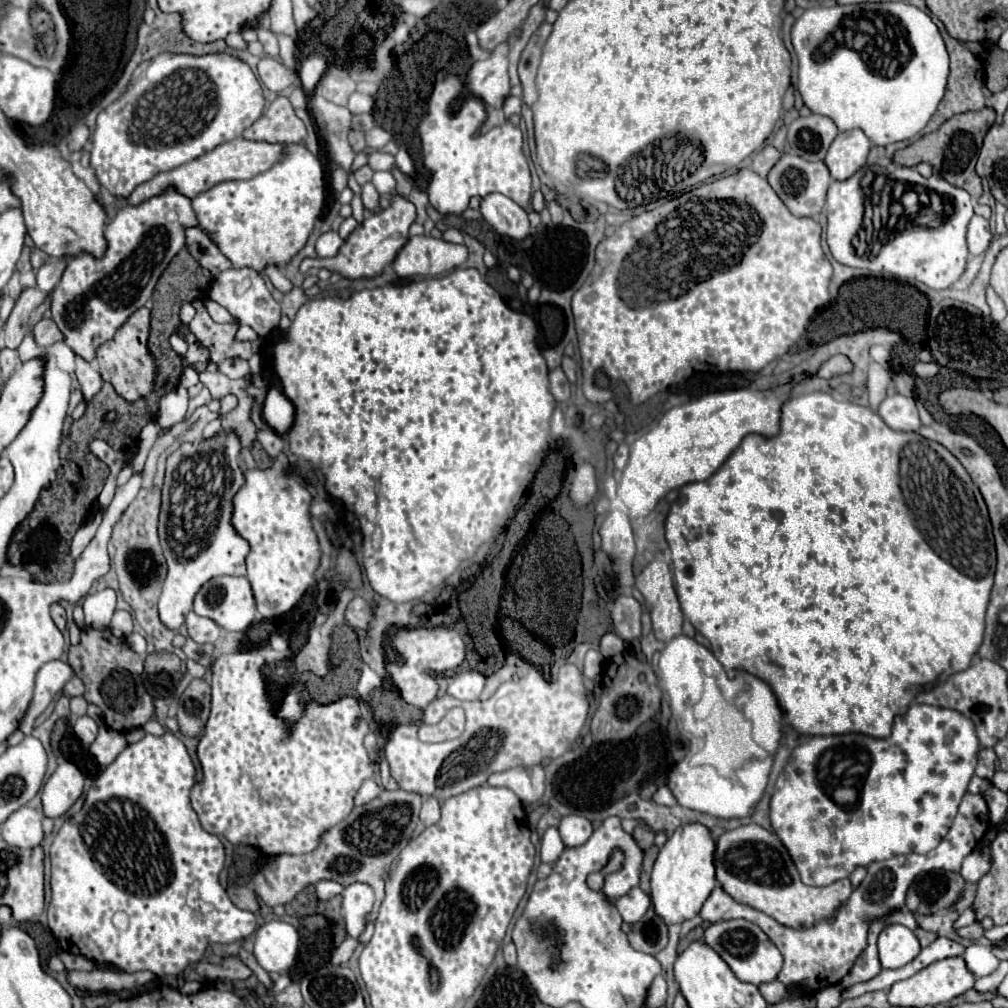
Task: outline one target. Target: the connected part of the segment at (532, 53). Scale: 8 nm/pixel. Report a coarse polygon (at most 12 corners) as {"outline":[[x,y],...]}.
{"outline":[[543,23],[521,53],[517,71],[523,103],[537,99],[535,75],[541,51],[551,33]]}

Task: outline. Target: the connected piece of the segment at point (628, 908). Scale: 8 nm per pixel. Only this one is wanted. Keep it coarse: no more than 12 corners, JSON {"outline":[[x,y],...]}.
{"outline":[[639,887],[614,903],[623,921],[637,923],[651,907]]}

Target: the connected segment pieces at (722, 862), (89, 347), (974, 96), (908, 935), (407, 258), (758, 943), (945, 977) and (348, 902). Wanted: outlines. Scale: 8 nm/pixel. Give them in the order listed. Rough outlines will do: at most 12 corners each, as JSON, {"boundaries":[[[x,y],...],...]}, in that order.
{"boundaries":[[[761,825],[719,835],[715,879],[793,929],[829,919],[849,879],[805,885]],[[175,189],[123,207],[107,251],[71,257],[51,293],[65,343],[93,361],[143,307],[183,231]],[[939,27],[951,59],[945,97],[921,135],[985,107],[983,63]],[[889,923],[877,939],[883,969],[903,967],[921,951],[915,933]],[[409,237],[391,267],[401,279],[447,273],[467,247]],[[719,921],[703,941],[753,985],[777,979],[783,957],[757,925]],[[961,957],[893,983],[893,1007],[927,1007],[973,989]],[[365,883],[343,889],[341,919],[357,939],[371,921],[373,889]]]}

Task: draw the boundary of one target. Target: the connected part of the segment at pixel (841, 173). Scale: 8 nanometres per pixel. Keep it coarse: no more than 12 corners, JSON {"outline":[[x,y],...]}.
{"outline":[[859,129],[835,137],[825,165],[839,181],[859,171],[871,141]]}

